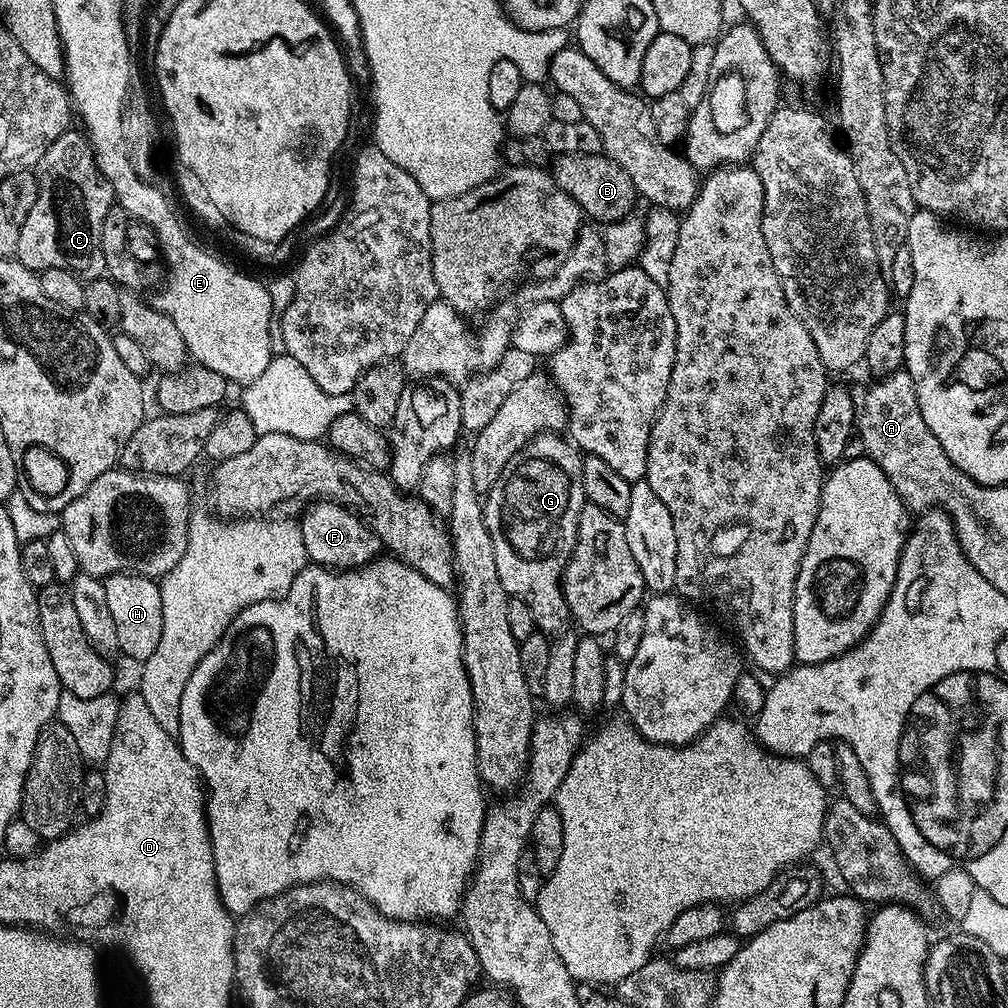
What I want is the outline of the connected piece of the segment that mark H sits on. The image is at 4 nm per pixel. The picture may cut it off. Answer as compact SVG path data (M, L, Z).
M116 572L113 576L103 577L102 581L110 616L114 618L120 652L137 662L148 660L158 647L158 638L162 638L162 594L159 583L153 577L139 576L137 572Z

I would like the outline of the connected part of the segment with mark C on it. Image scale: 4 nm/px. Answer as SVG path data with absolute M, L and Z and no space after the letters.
M69 130L60 135L42 154L38 165L38 202L26 214L24 220L19 221L20 233L18 234L18 246L15 259L22 266L26 266L31 272L37 274L57 268L58 270L70 270L77 276L84 278L89 274L96 274L104 268L102 252L102 226L103 219L114 205L112 187L106 182L106 178L98 170L96 156L92 153L92 145L88 143L88 137L83 131Z

